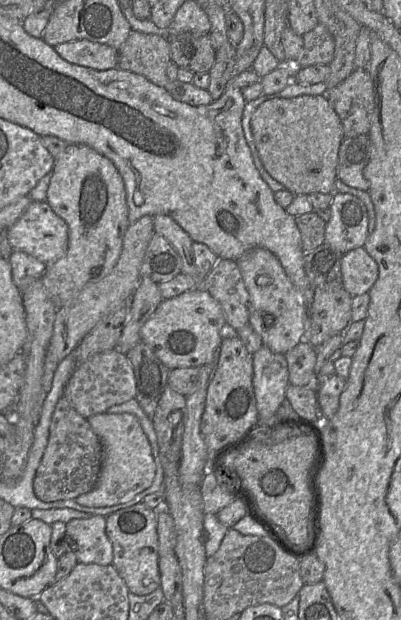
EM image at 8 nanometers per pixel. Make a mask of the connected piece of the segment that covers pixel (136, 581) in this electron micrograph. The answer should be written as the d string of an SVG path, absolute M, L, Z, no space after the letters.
M139 503L106 517L106 534L113 548L112 566L123 579L128 591L138 596L149 595L160 588L156 512Z

